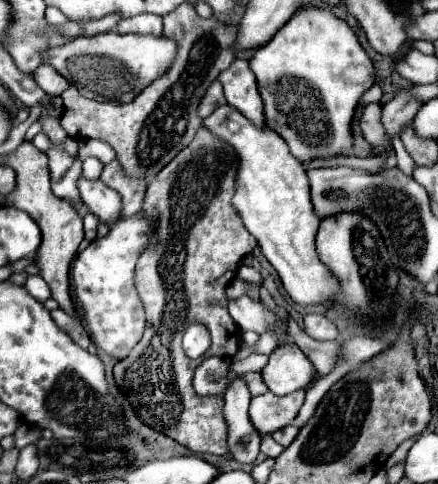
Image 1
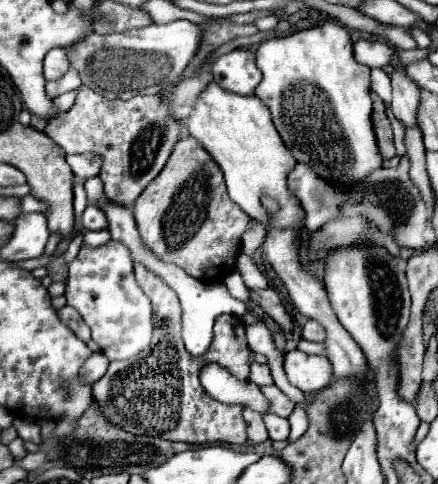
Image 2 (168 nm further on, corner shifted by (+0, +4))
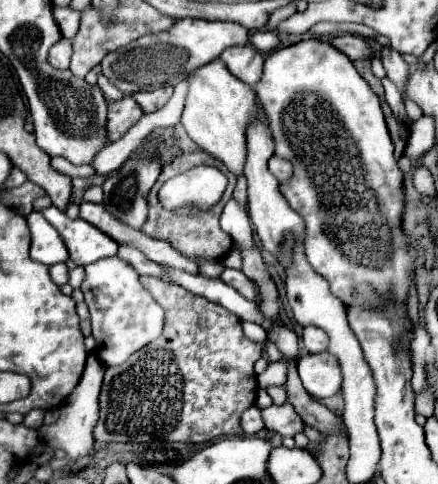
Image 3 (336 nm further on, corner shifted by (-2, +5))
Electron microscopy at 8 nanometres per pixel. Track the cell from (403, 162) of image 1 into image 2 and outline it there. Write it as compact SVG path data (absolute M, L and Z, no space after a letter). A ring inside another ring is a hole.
M374 68L372 70L372 90L384 100L386 106L390 106L392 102L392 86L390 86L390 78L384 70Z

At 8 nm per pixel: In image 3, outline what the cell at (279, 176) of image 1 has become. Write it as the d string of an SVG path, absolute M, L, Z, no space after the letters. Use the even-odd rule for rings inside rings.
M220 59L210 61L188 75L188 95L180 123L192 141L212 157L220 159L236 177L242 175L246 159L246 125L256 113L256 93L236 79Z

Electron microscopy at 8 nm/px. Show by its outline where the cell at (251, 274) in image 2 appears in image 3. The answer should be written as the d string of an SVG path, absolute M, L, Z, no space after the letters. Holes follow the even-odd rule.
M230 199L222 211L222 219L220 219L222 229L236 239L238 243L244 243L244 247L252 245L252 227L250 227L250 217L248 211L244 207L240 207L234 199Z

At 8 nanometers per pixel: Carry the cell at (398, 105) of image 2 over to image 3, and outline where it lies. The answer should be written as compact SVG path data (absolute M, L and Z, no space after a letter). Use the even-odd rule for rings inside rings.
M382 47L382 53L380 53L380 59L386 67L386 73L388 77L396 83L396 87L400 91L404 91L406 87L406 81L408 81L408 73L410 73L410 65L404 61L404 57L394 51L392 47Z

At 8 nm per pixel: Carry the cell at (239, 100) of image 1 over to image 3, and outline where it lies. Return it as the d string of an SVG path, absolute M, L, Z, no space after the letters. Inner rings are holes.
M240 45L240 47L228 47L220 59L226 63L226 67L230 69L230 73L234 77L238 77L240 81L248 83L248 85L256 85L262 77L262 65L264 65L264 57L262 53L248 45Z

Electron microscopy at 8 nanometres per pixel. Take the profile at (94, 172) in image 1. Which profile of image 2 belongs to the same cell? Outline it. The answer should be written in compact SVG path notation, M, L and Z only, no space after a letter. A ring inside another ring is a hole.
M90 176L84 180L84 188L86 188L86 194L88 194L88 200L90 202L96 202L104 196L102 192L102 180L98 176Z

